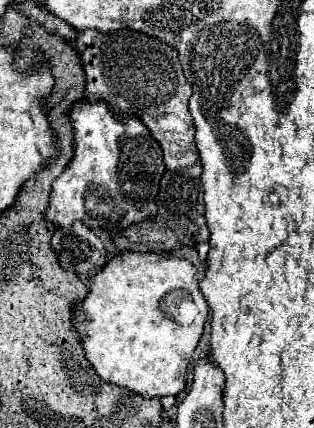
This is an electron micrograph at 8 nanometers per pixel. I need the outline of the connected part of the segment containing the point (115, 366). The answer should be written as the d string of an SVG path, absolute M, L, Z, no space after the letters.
M181 247L163 255L127 251L113 257L99 273L95 273L87 297L73 309L75 329L81 337L85 357L91 361L95 371L107 383L125 387L145 399L179 395L185 389L189 359L199 343L209 315L207 301L199 289L203 275L205 261L199 259L195 247Z

